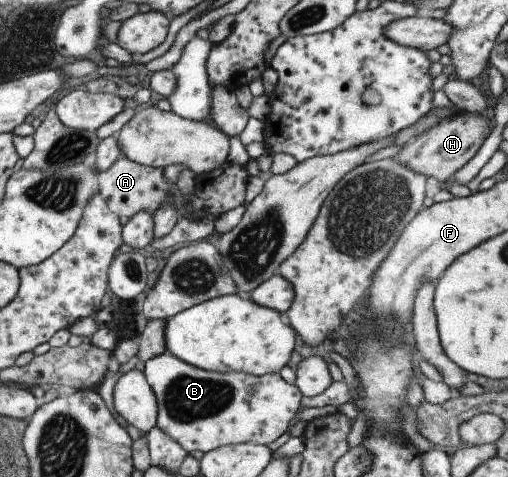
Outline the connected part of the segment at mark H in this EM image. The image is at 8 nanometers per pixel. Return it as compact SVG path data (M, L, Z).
M476 113L474 118L472 116L470 118L446 117L400 146L400 150L392 156L392 160L396 160L398 164L406 166L416 174L422 174L424 178L434 178L439 183L445 182L476 154L488 134L490 132L488 132L486 117L479 113Z

